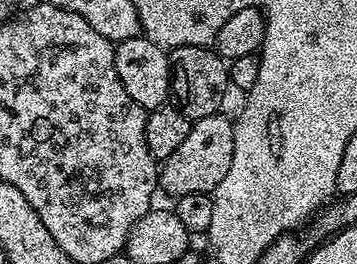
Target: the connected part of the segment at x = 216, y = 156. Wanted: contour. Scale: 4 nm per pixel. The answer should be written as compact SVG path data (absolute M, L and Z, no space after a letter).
M225 113L209 115L193 120L188 137L176 148L172 157L161 160L160 187L171 197L188 193L213 193L216 185L224 181L228 169L232 169L234 148L234 123Z

